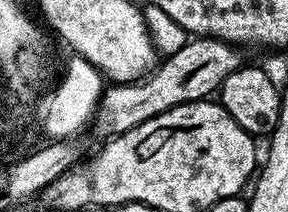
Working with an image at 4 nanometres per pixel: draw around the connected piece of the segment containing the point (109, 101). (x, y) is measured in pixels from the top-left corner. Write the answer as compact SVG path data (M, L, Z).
M214 37L186 40L185 45L179 47L179 51L168 54L148 77L139 81L110 84L97 102L97 112L92 118L91 129L94 129L101 139L112 139L119 133L134 129L139 123L147 123L147 119L163 111L192 101L212 98L220 90L223 79L227 79L231 71L241 68L241 53L238 46Z

